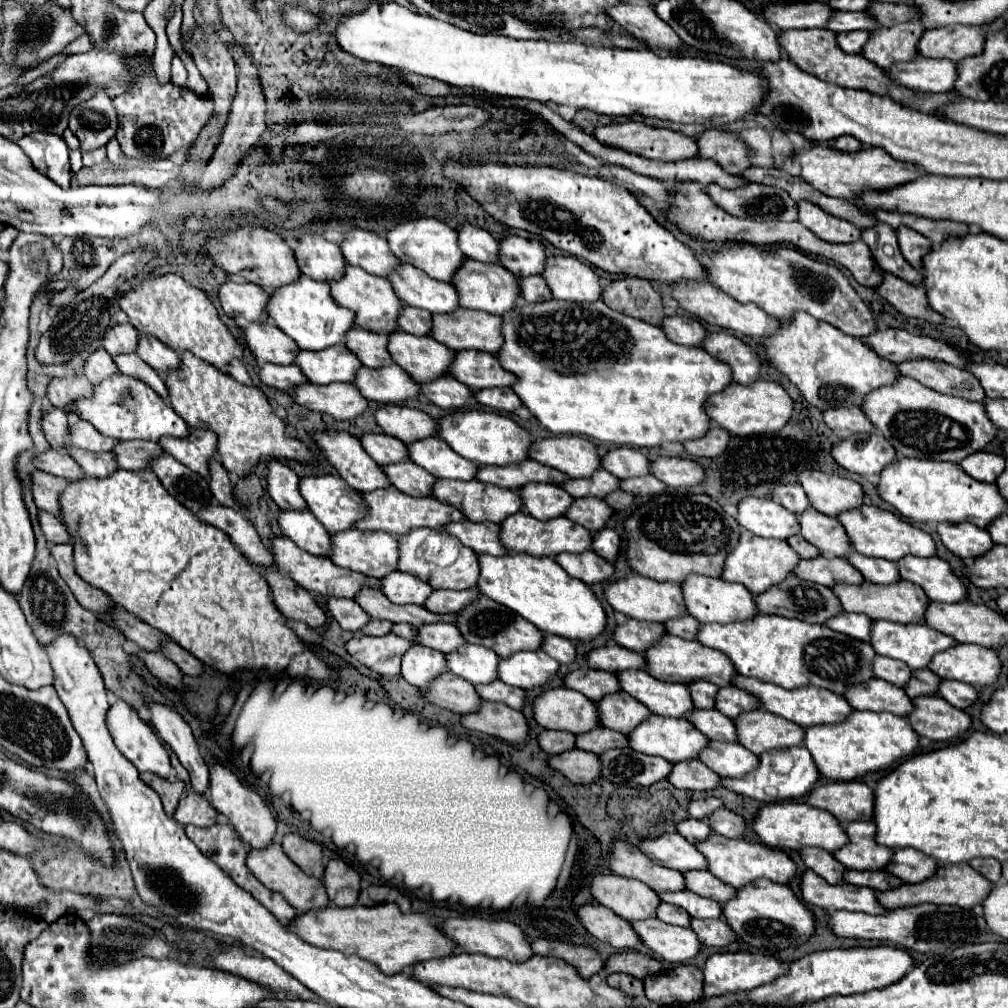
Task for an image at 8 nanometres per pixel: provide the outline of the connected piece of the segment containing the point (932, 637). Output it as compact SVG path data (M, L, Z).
M872 621L870 643L878 655L898 659L898 661L906 663L910 669L926 669L934 653L946 651L948 647L956 645L956 641L952 637L942 635L940 631L934 631L932 627L928 627L924 623L900 625L900 623L892 623L892 621Z

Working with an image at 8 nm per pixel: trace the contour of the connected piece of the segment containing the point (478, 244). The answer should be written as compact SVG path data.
M460 225L456 233L458 233L460 251L464 251L466 257L484 263L498 261L498 241L488 231L474 225Z

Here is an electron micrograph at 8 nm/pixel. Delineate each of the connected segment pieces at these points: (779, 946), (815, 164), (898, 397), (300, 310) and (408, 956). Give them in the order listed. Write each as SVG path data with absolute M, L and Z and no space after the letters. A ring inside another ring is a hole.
M756 879L748 887L740 887L734 899L722 905L722 915L726 923L732 925L732 931L756 949L782 951L786 947L802 945L814 933L814 917L808 907L792 893L788 885L778 885L766 879Z
M814 143L810 151L794 153L792 159L802 165L802 179L806 179L812 187L822 191L824 195L846 199L848 203L856 205L858 209L864 209L864 205L862 205L862 193L864 191L894 189L898 185L906 185L910 181L916 181L918 177L926 175L914 163L896 161L884 149L878 149L878 147L860 149L856 153L844 153L844 151L836 151L836 149L822 147L818 143Z
M898 375L892 385L870 391L864 397L862 411L892 443L900 457L960 463L968 455L984 449L994 439L994 425L986 417L982 403L942 395L904 375Z
M300 275L296 283L278 287L270 295L266 311L268 317L274 319L278 329L282 329L290 339L294 339L300 349L310 349L310 351L320 351L324 347L340 343L348 333L348 329L354 327L354 313L344 307L338 307L332 301L328 283L308 279L306 275Z
M380 903L376 907L336 907L330 905L320 911L298 915L290 927L304 941L320 947L342 951L344 955L358 955L368 959L386 975L396 975L416 963L448 957L456 951L456 943L436 931L436 921L428 913L402 913L394 903Z

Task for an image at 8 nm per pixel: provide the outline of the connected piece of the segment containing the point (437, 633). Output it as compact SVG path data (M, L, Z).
M424 623L418 627L416 643L440 653L450 653L464 645L464 637L452 623Z

